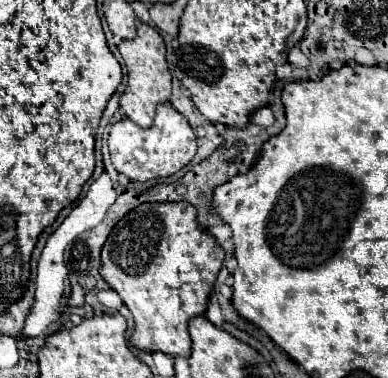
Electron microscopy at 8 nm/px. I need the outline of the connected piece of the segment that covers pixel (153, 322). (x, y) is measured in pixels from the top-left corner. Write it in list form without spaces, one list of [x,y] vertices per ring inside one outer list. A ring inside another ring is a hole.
[[[186,202],[174,204],[142,204],[126,214],[110,232],[102,248],[100,276],[116,290],[132,312],[136,328],[130,342],[144,352],[162,352],[168,356],[190,356],[188,322],[202,316],[208,306],[216,276],[224,262],[224,250],[196,226],[196,208]]]

